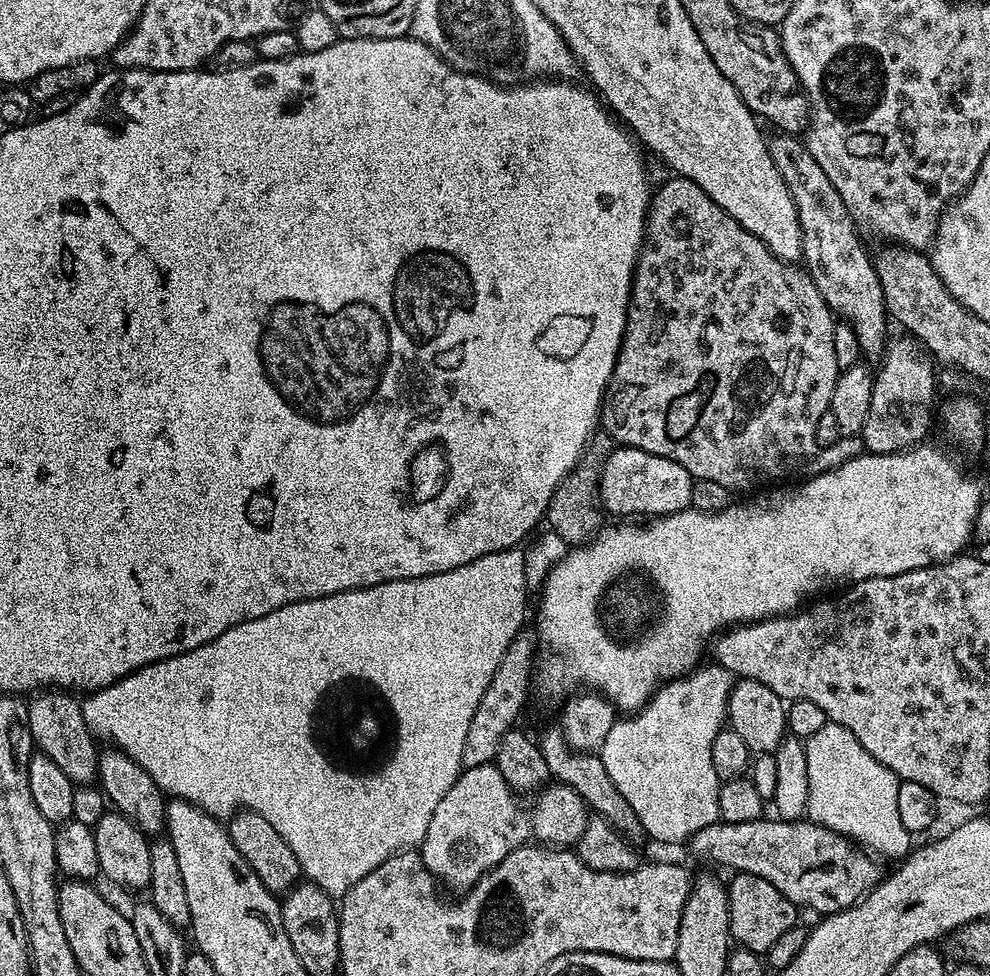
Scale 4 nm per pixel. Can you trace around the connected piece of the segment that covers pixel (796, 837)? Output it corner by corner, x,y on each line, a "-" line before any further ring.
807,818
768,819
708,825
692,835
692,852
712,864
732,868
733,873
745,872
766,878
766,882
782,890
792,904
801,909
813,908
819,914
851,908
880,883
882,871
875,864
877,861
847,836
840,836

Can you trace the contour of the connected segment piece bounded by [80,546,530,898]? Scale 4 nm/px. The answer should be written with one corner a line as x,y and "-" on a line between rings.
520,546
498,550
494,554
482,554
482,558
474,558
474,562
466,562
466,566
442,574
382,582
369,588
299,600
278,610
270,610
270,614
262,614
262,618
250,618
230,626
230,630
194,650
148,664
110,686
87,693
80,705
82,718
86,718
86,726
93,736
101,741
109,740
109,745
134,758
134,762
154,778
160,791
169,797
190,802
221,822
241,810
262,814
262,818
278,830
282,842
294,850
301,873
329,896
343,898
357,882
370,874
370,870
386,862
388,856
423,844
438,802
446,798
446,790
450,790
460,776
464,768
466,734
474,712
478,710
478,702
486,693
507,647
526,624
524,615
528,612
530,571
523,566
523,552

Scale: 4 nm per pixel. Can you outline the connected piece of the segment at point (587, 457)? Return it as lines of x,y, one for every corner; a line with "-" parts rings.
602,428
597,429
584,448
579,462
568,472
551,496
545,512
549,529
564,539
568,546
579,546
587,543
603,525
602,510
599,503
599,484
601,472
605,468
606,459
616,447
615,441

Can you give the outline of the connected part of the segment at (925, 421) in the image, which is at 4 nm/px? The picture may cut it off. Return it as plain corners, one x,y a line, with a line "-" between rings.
907,334
899,335
889,337
884,345
884,353
878,366
880,370
878,368
873,377
870,409
860,435
861,441
864,440
863,449
869,455
903,452
917,443
923,443
927,439
926,434
930,430
932,420
934,422
934,410
931,410
931,406
936,392
938,393
934,362
913,337

